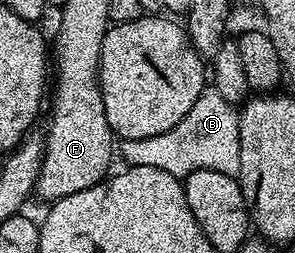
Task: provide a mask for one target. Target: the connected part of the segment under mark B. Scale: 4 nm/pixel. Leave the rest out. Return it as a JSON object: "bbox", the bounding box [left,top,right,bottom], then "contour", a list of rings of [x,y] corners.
{"bbox":[117,87,239,179],"contour":[[[214,87],[204,88],[203,93],[193,103],[189,110],[189,115],[177,123],[177,127],[169,127],[169,131],[161,135],[153,135],[149,139],[129,139],[128,141],[120,140],[117,145],[118,156],[123,156],[127,160],[128,166],[136,165],[137,167],[157,167],[157,171],[169,171],[169,175],[185,179],[193,171],[198,169],[218,169],[219,149],[238,150],[239,147],[239,109],[232,102],[227,101],[218,93]]]}

